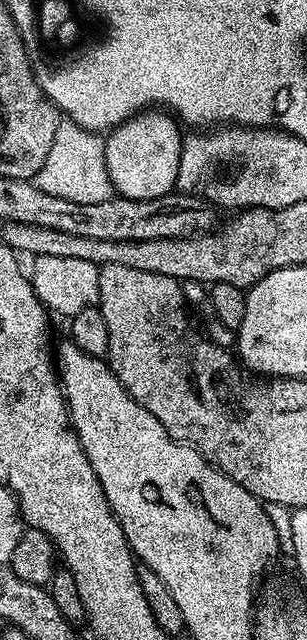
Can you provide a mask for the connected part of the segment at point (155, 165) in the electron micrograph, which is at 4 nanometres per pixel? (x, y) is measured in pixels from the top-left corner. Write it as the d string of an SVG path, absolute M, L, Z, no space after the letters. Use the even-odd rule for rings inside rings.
M145 109L104 136L107 173L120 198L158 199L177 187L183 142L180 129L178 120L168 110Z

